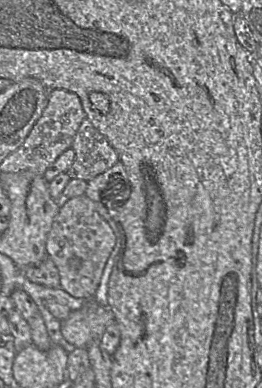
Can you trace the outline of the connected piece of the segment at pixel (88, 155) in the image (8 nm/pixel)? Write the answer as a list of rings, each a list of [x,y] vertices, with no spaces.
[[[86,118],[72,142],[75,159],[67,174],[70,179],[90,181],[119,162],[119,156],[108,140]]]

